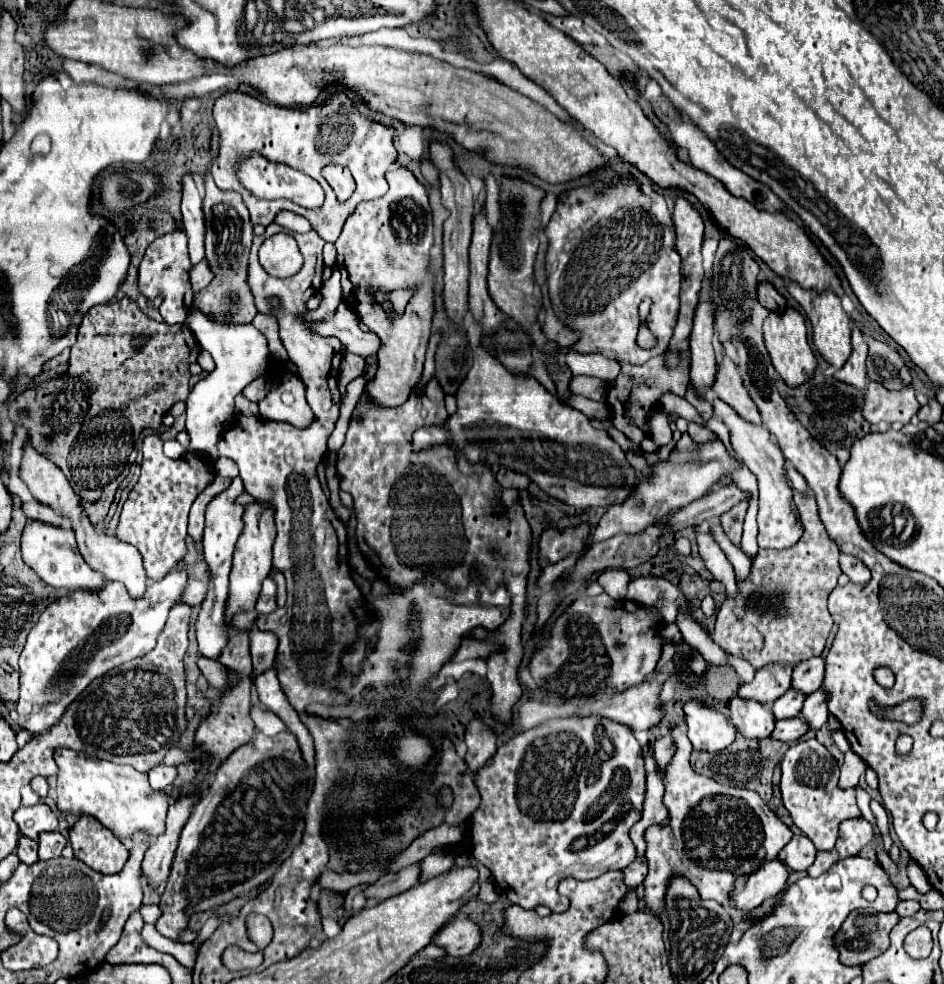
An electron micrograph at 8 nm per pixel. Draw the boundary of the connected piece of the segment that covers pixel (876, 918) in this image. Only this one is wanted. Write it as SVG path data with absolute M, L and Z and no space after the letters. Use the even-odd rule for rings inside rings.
M854 910L842 924L840 932L836 934L836 948L840 952L840 962L846 966L862 966L868 960L886 952L890 946L890 930L898 922L896 912L880 914L880 912L866 912ZM862 928L876 928L874 932L864 932Z

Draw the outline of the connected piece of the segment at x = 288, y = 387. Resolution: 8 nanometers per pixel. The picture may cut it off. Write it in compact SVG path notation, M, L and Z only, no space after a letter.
M286 371L272 378L272 387L262 402L258 402L260 416L270 420L284 420L296 428L306 428L312 422L312 410L306 401L301 380Z

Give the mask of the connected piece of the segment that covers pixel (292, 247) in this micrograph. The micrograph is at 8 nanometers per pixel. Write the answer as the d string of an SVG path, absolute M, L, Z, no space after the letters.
M279 232L266 239L258 256L264 270L276 278L290 278L302 268L302 254L288 233Z

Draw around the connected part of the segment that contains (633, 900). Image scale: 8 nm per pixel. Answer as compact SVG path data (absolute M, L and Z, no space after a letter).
M635 890L629 892L628 896L619 903L618 912L621 914L631 914L638 910L638 897Z

